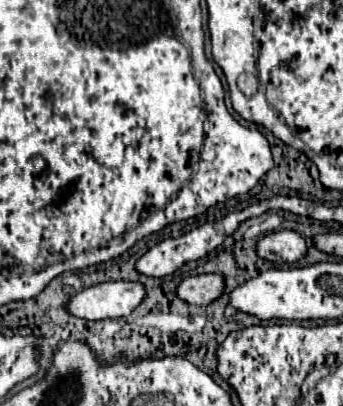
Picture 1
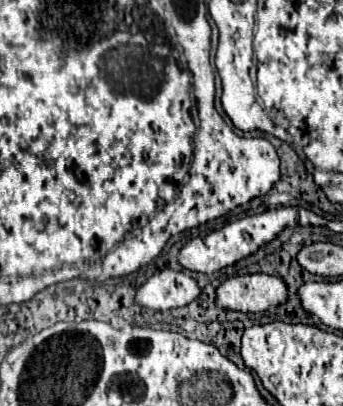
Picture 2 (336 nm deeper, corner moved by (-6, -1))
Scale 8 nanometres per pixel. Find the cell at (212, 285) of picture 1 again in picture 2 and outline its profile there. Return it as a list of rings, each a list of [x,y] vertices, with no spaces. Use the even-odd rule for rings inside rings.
[[[235,275],[217,287],[215,303],[221,309],[259,313],[287,299],[287,287],[273,275]]]

